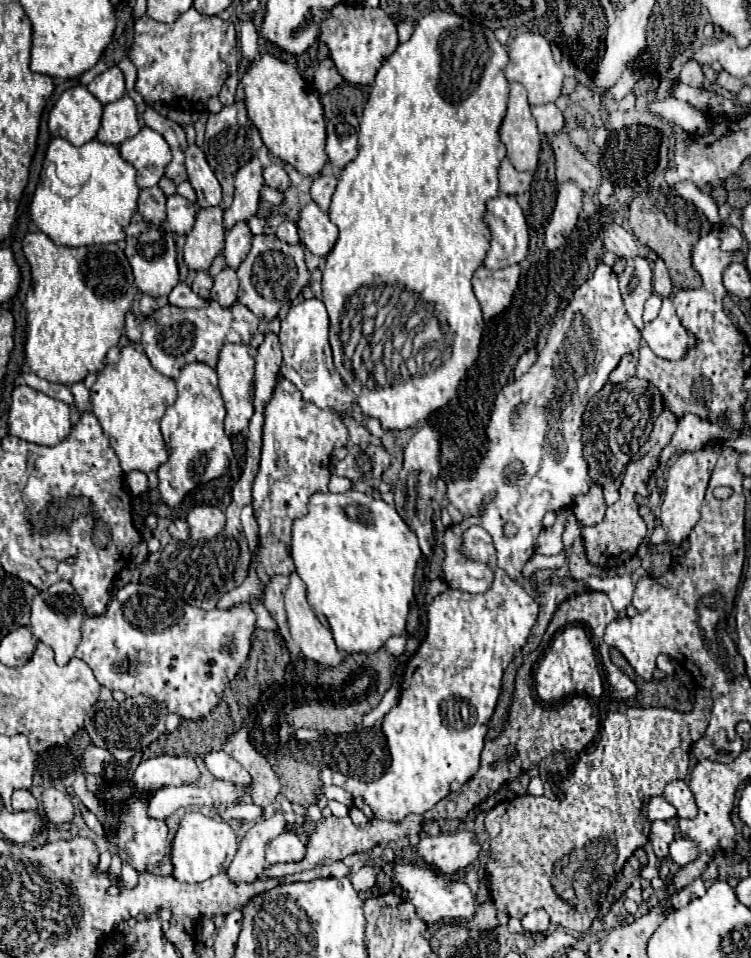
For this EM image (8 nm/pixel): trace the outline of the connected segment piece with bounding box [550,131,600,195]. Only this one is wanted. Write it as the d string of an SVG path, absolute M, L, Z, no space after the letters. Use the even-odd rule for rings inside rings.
M568 133L552 137L552 149L556 155L556 179L558 183L574 181L586 195L592 195L600 185L600 169L592 165L570 141Z

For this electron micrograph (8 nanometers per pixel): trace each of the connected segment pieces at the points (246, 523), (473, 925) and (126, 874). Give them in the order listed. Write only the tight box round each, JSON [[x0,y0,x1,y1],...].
[[242,505,258,551],[468,901,500,929],[121,861,138,889]]

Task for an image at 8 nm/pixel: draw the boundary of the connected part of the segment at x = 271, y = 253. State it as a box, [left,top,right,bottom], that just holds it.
[238,235,310,321]

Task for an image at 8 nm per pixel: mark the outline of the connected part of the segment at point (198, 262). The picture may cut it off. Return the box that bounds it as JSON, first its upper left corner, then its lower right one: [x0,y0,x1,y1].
[184,207,224,271]

